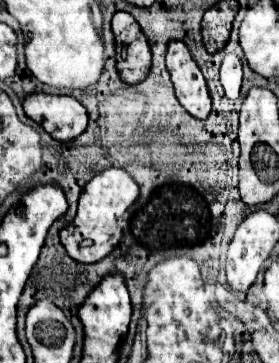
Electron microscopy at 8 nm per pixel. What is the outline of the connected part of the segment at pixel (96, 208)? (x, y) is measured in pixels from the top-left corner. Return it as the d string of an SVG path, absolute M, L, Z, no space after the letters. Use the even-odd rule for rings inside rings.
M108 168L102 174L94 176L80 194L78 212L76 212L74 222L60 232L60 240L62 240L68 256L72 256L76 262L84 262L84 264L94 264L94 262L102 260L104 256L108 256L120 244L120 238L122 238L122 228L118 224L118 218L138 200L138 196L140 196L138 184L126 170ZM84 238L90 238L94 244L88 248L82 248L80 242Z

